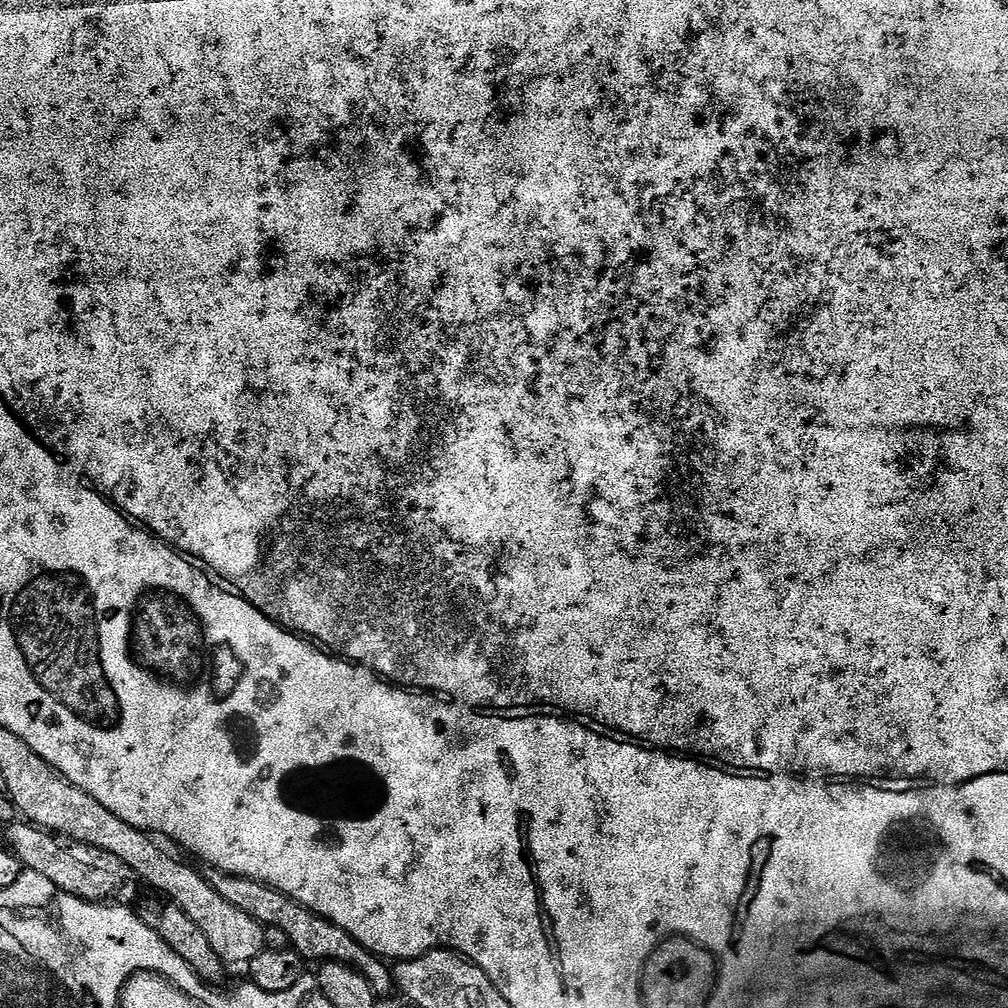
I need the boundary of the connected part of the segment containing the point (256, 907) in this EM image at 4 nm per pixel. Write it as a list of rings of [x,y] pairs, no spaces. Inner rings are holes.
[[[213,867],[207,869],[206,875],[210,886],[214,886],[214,890],[218,890],[218,894],[222,894],[222,898],[226,898],[226,902],[230,902],[230,906],[238,906],[238,910],[242,910],[242,914],[250,914],[250,918],[257,920],[261,926],[273,924],[278,926],[278,930],[283,930],[292,951],[297,952],[305,961],[337,960],[339,964],[345,964],[348,968],[354,968],[363,974],[366,982],[376,991],[377,997],[388,998],[393,995],[393,969],[381,957],[363,948],[353,936],[346,934],[346,930],[342,930],[342,926],[322,918],[298,901],[291,900],[286,894],[274,890],[269,884],[235,876],[229,872],[220,872]]]

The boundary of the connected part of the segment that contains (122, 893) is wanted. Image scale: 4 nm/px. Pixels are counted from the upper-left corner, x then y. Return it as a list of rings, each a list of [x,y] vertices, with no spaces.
[[[13,822],[7,825],[7,847],[20,859],[27,871],[42,874],[42,878],[50,878],[60,892],[74,894],[83,900],[93,902],[111,901],[112,892],[121,905],[132,906],[137,903],[136,888],[132,884],[120,884],[120,880],[137,879],[136,872],[122,862],[122,858],[114,858],[107,850],[98,850],[98,846],[90,846],[86,842],[78,842],[69,836],[61,836],[38,828],[27,822]]]

